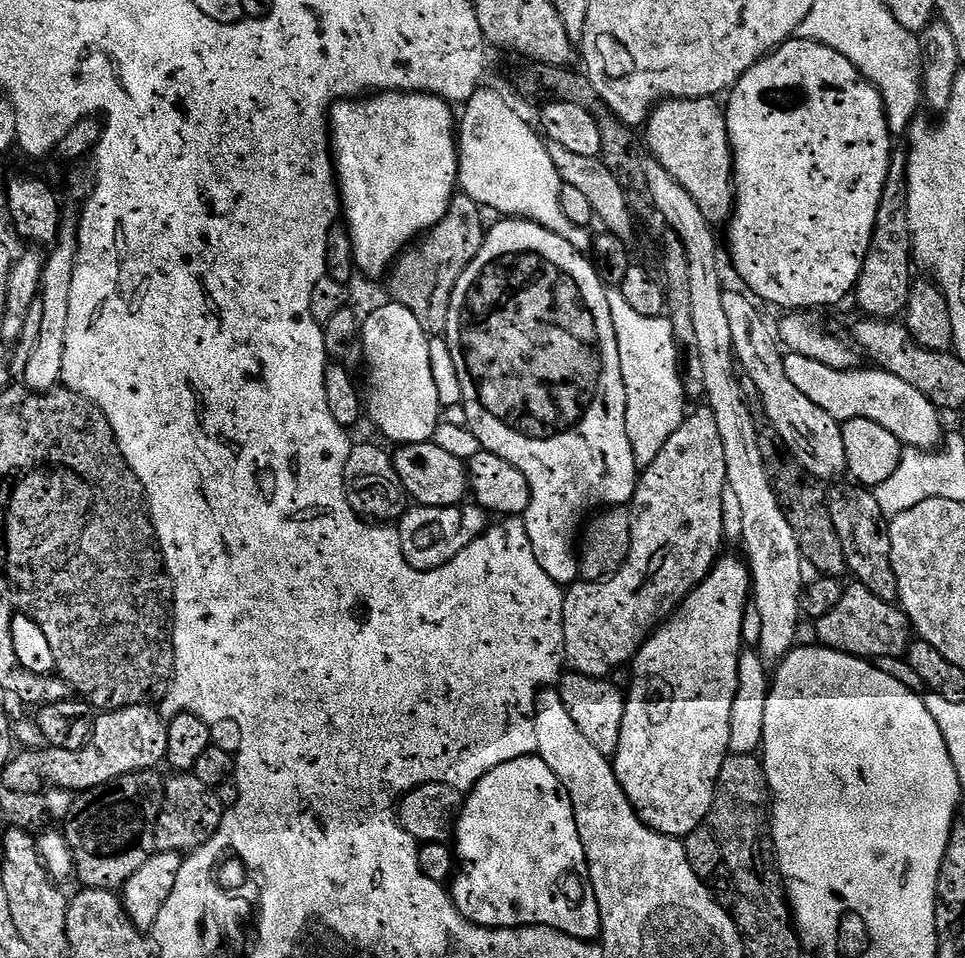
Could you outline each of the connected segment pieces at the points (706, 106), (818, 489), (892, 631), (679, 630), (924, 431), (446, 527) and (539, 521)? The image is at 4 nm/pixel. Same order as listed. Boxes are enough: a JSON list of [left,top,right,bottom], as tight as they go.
[[646,96,736,226],[742,379,848,578],[814,583,914,662],[611,556,752,836],[784,352,941,450],[398,502,490,572],[446,220,638,586]]

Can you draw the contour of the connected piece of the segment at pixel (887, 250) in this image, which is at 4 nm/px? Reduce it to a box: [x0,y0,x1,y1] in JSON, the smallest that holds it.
[854,147,914,320]

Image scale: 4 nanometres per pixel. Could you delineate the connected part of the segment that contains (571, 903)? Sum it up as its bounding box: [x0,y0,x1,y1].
[450,755,602,940]

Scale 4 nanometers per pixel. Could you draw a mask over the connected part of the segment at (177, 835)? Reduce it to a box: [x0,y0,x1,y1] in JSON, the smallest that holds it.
[156,774,224,854]

